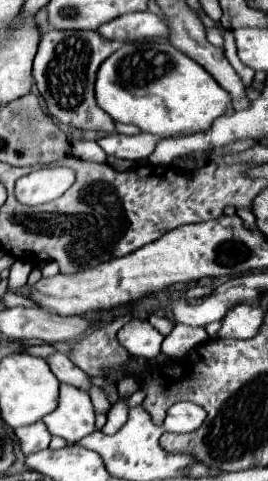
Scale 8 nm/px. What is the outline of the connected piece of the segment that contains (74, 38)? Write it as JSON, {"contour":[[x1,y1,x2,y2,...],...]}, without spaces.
{"contour":[[48,30,36,52,34,78,36,86,48,106,48,114,58,122,74,126,78,130,98,130,114,134,114,120,102,112,94,98,94,82,100,64,122,48,122,42,110,42,92,30]]}

